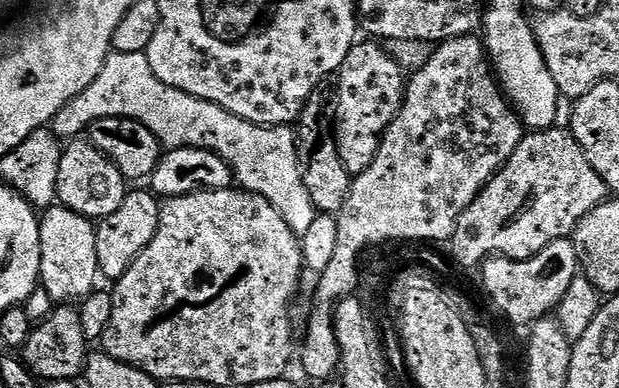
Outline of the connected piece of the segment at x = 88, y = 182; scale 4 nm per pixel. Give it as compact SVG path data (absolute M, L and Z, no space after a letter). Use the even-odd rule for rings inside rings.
M77 138L64 148L56 191L56 199L63 207L82 214L87 220L99 222L122 206L125 195L126 181L123 174L109 156L93 146L91 139Z

